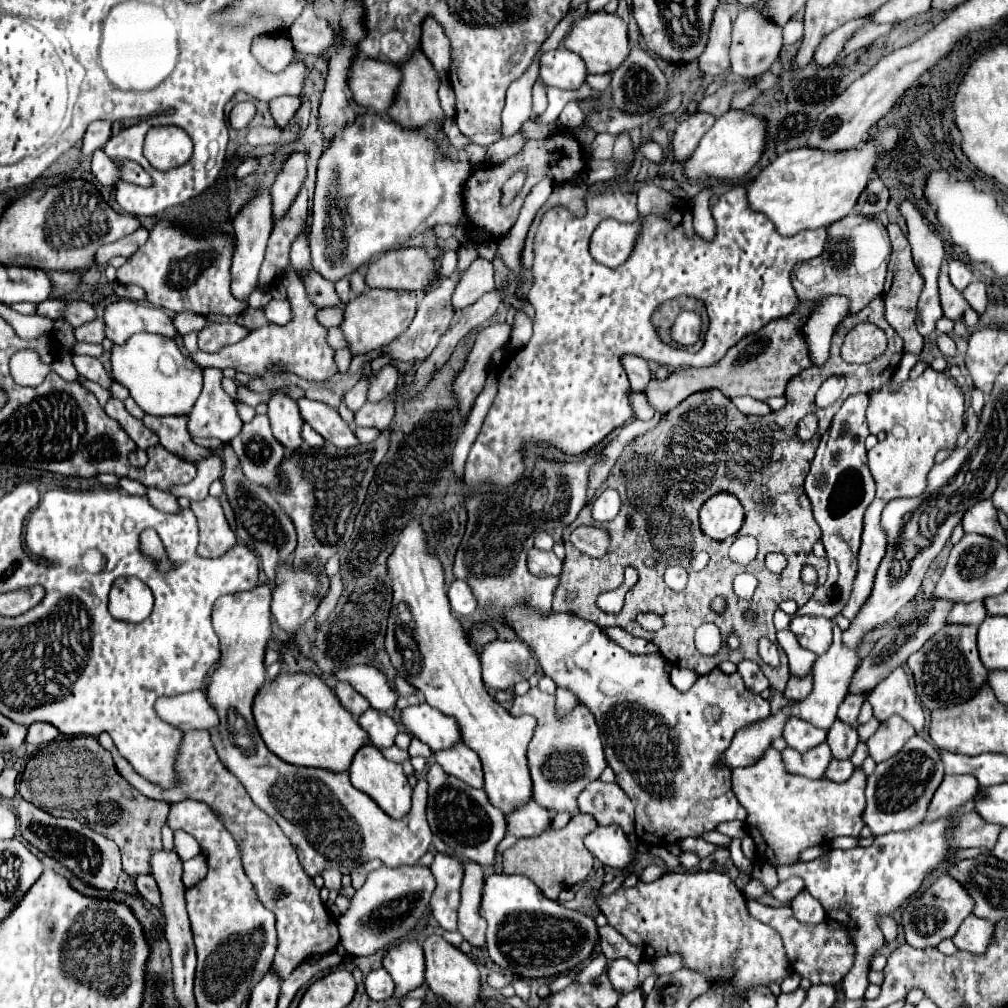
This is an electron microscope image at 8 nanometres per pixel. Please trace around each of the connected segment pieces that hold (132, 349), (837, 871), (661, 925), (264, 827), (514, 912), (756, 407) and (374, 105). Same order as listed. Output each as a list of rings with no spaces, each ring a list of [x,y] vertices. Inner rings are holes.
[[[137,333],[133,337],[129,337],[129,341],[125,345],[113,345],[111,349],[111,371],[113,371],[113,379],[121,385],[125,385],[131,393],[131,397],[137,401],[137,405],[149,413],[149,415],[187,415],[201,389],[203,389],[203,377],[201,371],[181,355],[181,351],[177,349],[175,341],[169,341],[169,337],[161,337],[155,333]],[[163,353],[171,355],[173,361],[177,363],[177,371],[173,375],[165,375],[159,369],[159,361],[163,361]]]
[[[977,795],[947,817],[933,823],[921,823],[909,831],[875,837],[871,847],[855,847],[847,851],[833,849],[813,861],[799,861],[777,869],[779,881],[799,875],[805,881],[807,891],[821,901],[827,917],[845,925],[849,931],[855,945],[855,963],[841,983],[841,991],[847,999],[863,999],[863,993],[869,987],[867,975],[871,971],[871,961],[885,943],[879,927],[881,917],[895,915],[911,897],[919,893],[925,879],[957,853],[957,847],[951,845],[951,835],[953,829],[957,829],[959,817],[973,813],[973,801],[977,801]]]
[[[671,871],[651,883],[619,887],[607,899],[599,899],[599,891],[593,891],[593,895],[611,927],[615,927],[631,945],[653,949],[653,957],[647,955],[647,959],[677,953],[681,955],[685,969],[705,973],[713,985],[723,981],[721,975],[725,971],[731,971],[729,985],[735,989],[735,1003],[743,1001],[751,987],[781,983],[791,975],[781,937],[775,929],[747,913],[741,891],[723,873]]]
[[[207,731],[183,733],[181,749],[177,751],[177,773],[181,773],[181,781],[177,781],[173,789],[161,789],[161,785],[153,785],[151,781],[145,781],[145,777],[137,777],[137,773],[133,773],[133,767],[117,753],[117,747],[113,745],[109,733],[101,733],[97,741],[111,751],[117,771],[145,797],[163,799],[167,803],[195,799],[215,809],[217,817],[223,821],[225,829],[229,829],[229,833],[233,835],[233,839],[241,849],[241,861],[245,873],[253,883],[261,903],[277,917],[279,947],[273,963],[273,969],[277,969],[277,977],[287,979],[291,971],[299,963],[303,963],[303,959],[307,959],[309,955],[315,953],[323,955],[337,947],[339,943],[337,923],[333,923],[331,913],[319,899],[319,889],[315,887],[313,879],[305,873],[305,869],[301,869],[293,845],[279,829],[279,825],[251,801],[251,797],[247,795],[245,787],[237,781],[237,777],[225,769],[225,765],[219,761],[211,745]]]
[[[487,873],[479,913],[487,921],[489,957],[505,971],[525,979],[571,971],[591,955],[599,937],[593,919],[547,899],[533,881],[521,875]]]
[[[735,397],[731,399],[735,403],[735,407],[745,413],[745,415],[767,415],[769,413],[769,407],[761,401],[755,401],[751,397]]]
[[[357,55],[353,57],[353,65],[349,65],[349,91],[353,101],[375,113],[385,113],[391,107],[399,81],[401,71],[389,61]]]

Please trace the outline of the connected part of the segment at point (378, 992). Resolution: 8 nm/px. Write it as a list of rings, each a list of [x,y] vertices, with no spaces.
[[[375,969],[365,977],[365,991],[371,1001],[385,1001],[393,995],[393,979],[385,969]]]

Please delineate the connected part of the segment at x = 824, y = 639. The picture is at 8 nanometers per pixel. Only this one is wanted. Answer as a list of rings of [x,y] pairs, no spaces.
[[[797,615],[791,621],[791,631],[803,649],[821,655],[831,645],[831,621],[815,615]]]

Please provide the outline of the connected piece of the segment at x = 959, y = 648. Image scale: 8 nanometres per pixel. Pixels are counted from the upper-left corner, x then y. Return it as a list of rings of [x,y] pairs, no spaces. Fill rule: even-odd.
[[[945,625],[907,663],[915,677],[917,695],[923,707],[931,711],[967,701],[987,679],[987,669],[977,653],[977,627],[973,625]]]

